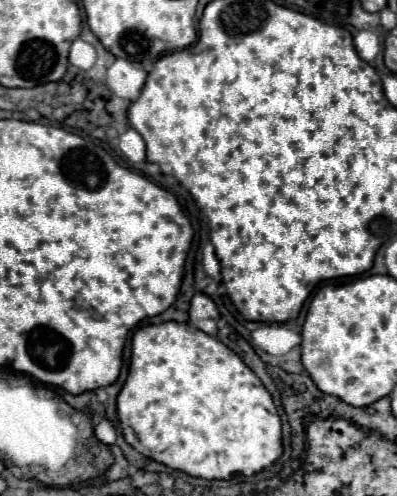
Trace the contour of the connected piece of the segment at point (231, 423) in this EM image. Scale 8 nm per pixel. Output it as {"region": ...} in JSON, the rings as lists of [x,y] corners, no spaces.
{"region":[[[163,322],[163,324],[149,324],[143,326],[141,330],[135,332],[133,336],[133,348],[131,348],[131,366],[129,366],[129,376],[127,382],[123,386],[123,390],[117,396],[117,416],[123,428],[123,436],[125,440],[139,450],[141,454],[145,454],[147,458],[153,458],[169,468],[187,472],[191,476],[199,476],[199,478],[207,478],[207,480],[231,480],[233,476],[241,474],[241,476],[253,476],[265,468],[269,468],[273,462],[277,462],[283,454],[283,440],[281,440],[281,418],[279,412],[275,408],[275,402],[269,394],[269,390],[263,386],[263,382],[253,374],[253,370],[231,350],[227,348],[223,342],[215,340],[213,336],[201,332],[199,328],[195,328],[189,322]]]}

